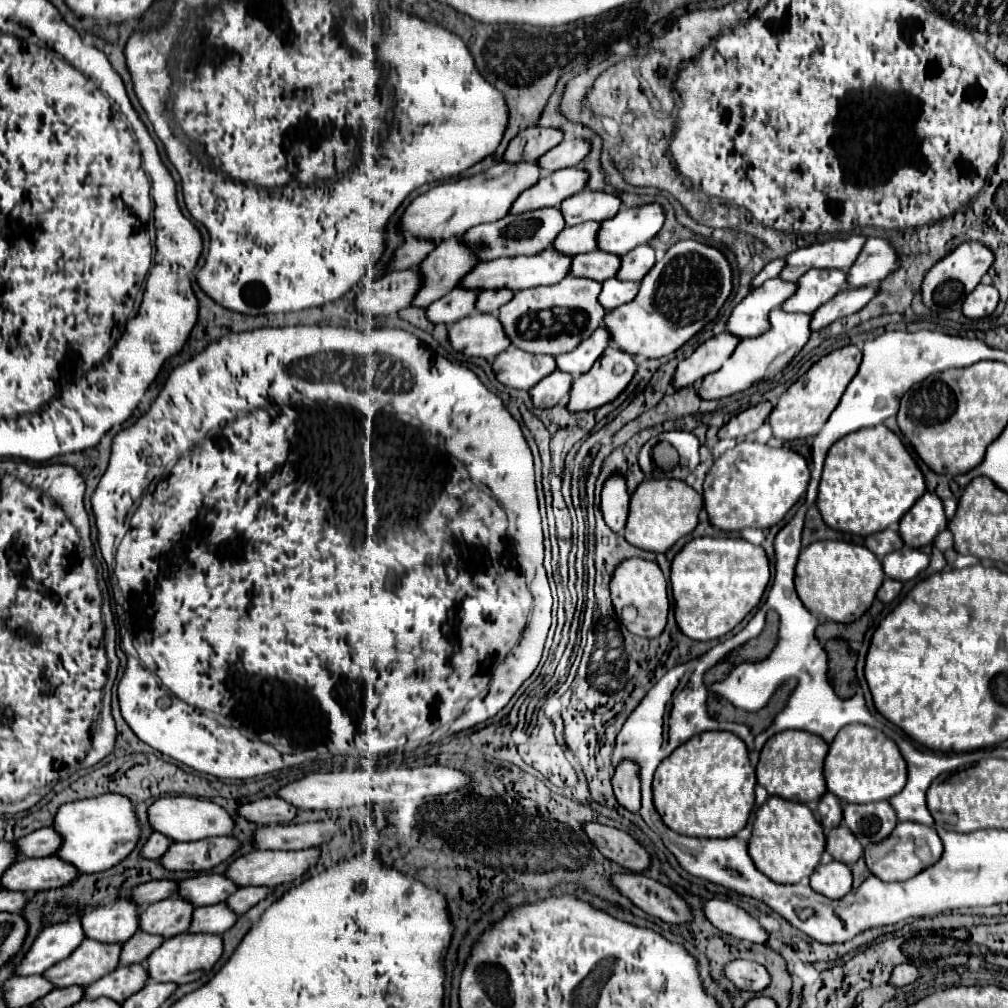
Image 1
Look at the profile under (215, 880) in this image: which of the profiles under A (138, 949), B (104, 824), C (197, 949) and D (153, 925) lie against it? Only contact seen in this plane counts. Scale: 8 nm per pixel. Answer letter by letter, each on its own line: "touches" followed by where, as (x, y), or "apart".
A: apart
B: apart
C: apart
D: touches (186, 901)

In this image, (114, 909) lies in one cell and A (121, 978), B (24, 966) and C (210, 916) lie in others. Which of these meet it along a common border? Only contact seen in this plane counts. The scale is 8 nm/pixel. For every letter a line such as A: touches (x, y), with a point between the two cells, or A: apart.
A: apart
B: touches (82, 927)
C: apart

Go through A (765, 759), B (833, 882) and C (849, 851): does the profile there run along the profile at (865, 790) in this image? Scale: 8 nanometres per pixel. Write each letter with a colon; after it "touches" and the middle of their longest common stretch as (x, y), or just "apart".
A: touches (822, 768)
B: apart
C: apart

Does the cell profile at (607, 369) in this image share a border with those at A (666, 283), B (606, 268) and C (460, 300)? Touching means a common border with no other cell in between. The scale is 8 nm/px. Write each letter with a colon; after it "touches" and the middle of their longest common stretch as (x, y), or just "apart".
A: touches (623, 350)
B: apart
C: apart

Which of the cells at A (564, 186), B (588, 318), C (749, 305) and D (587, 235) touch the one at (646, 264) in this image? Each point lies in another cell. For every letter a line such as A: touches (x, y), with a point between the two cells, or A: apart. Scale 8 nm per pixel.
A: apart
B: apart
C: apart
D: apart

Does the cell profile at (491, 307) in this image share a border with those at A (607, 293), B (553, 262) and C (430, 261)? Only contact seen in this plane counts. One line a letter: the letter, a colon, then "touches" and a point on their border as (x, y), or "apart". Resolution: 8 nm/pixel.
A: apart
B: touches (497, 289)
C: apart

